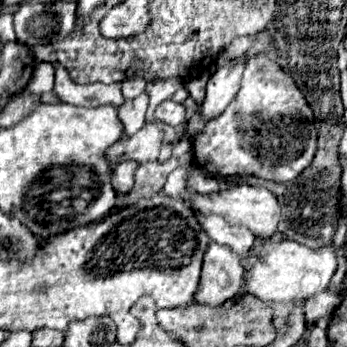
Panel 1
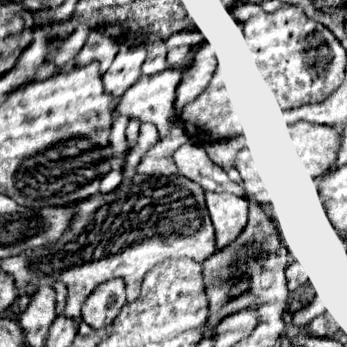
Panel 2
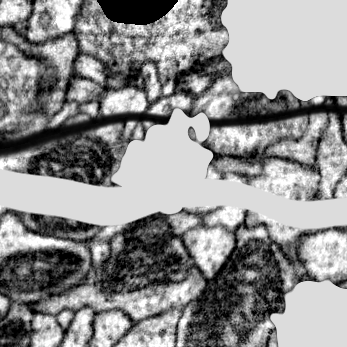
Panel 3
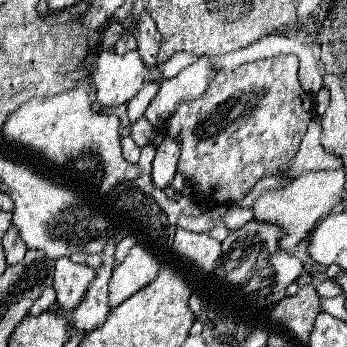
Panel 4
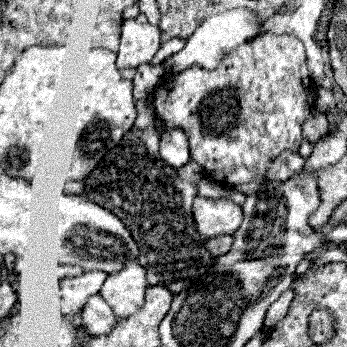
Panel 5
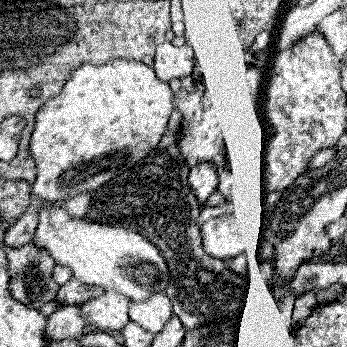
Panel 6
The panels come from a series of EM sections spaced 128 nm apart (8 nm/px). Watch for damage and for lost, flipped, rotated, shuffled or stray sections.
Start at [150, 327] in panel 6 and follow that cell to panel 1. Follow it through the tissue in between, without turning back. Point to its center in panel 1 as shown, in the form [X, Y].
[87, 338]

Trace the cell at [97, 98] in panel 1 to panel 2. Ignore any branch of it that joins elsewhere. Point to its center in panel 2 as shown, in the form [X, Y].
[96, 47]

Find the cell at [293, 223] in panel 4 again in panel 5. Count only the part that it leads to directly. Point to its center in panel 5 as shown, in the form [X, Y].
[333, 183]

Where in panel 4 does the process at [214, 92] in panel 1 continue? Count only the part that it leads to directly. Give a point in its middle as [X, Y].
[164, 167]

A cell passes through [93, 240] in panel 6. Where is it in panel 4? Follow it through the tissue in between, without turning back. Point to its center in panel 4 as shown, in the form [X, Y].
[63, 211]

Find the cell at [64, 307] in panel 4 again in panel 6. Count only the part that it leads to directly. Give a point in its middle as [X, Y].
[111, 312]

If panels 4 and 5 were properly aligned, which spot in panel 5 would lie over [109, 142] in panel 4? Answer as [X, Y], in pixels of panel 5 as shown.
[123, 109]

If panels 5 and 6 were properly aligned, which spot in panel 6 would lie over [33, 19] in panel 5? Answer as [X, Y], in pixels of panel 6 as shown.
[86, 37]

